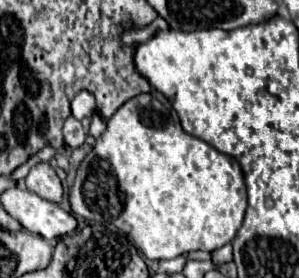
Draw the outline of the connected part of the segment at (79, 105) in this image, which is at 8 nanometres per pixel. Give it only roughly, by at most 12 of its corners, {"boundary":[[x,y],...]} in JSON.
{"boundary":[[88,91],[72,99],[72,115],[84,119],[96,113],[96,99]]}

